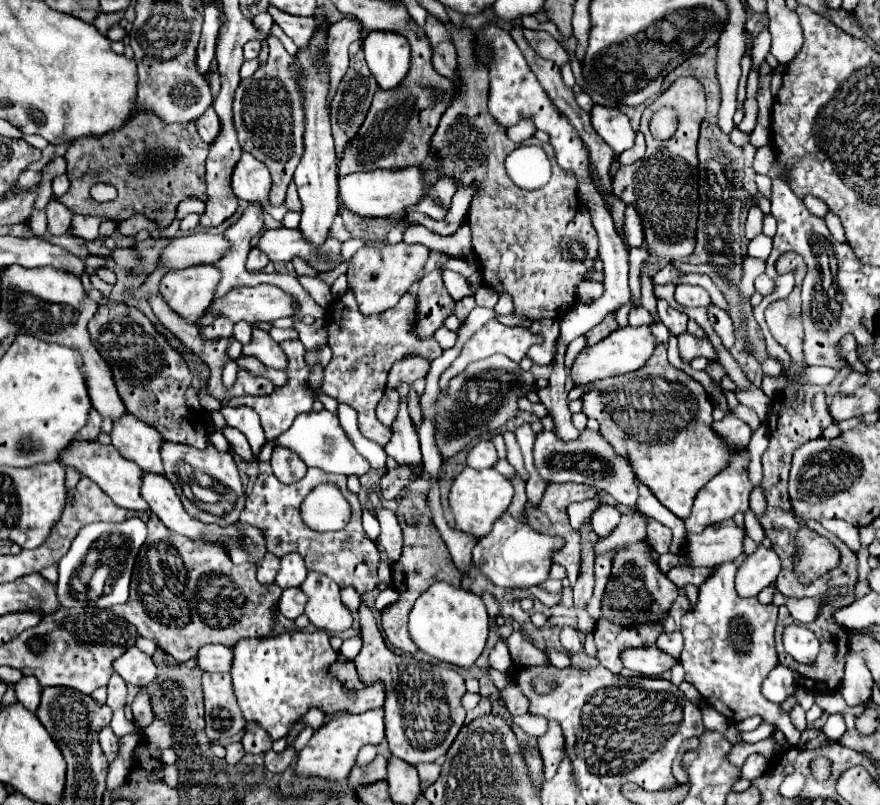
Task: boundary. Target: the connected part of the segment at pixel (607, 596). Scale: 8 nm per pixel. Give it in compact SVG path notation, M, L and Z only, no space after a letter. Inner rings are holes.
M640 540L630 544L628 548L616 552L612 560L612 574L602 600L602 616L620 624L620 626L636 626L654 620L664 620L678 592L676 586L660 572L658 562L652 558L654 548L648 540Z

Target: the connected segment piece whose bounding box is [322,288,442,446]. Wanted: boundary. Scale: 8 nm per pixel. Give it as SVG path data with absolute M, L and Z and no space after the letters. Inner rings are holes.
M348 288L348 292L342 298L334 300L326 312L332 360L324 368L322 392L336 398L340 404L352 406L358 412L360 432L382 446L390 440L392 432L376 418L376 406L384 396L386 378L392 364L396 360L402 360L404 356L412 356L412 352L420 352L420 356L428 356L428 360L434 360L442 354L442 348L434 338L416 336L416 308L416 296L406 292L394 308L388 308L376 316L364 316L356 304L356 298L352 296L352 288Z

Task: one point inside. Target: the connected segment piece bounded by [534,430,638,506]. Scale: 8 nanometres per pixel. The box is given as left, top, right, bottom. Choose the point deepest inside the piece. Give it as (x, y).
(590, 459)

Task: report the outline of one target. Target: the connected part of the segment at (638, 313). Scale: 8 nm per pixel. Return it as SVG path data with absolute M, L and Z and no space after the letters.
M634 306L632 310L630 310L630 314L628 314L628 322L632 324L632 326L640 326L640 324L652 324L652 316L650 316L650 312L646 310L646 308L642 308L642 306Z

